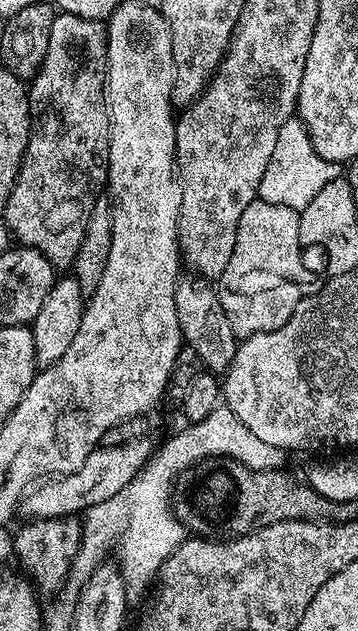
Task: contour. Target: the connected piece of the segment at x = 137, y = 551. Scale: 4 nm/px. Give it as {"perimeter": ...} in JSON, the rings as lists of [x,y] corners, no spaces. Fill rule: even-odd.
{"perimeter":[[[172,448],[155,449],[149,463],[141,468],[132,483],[124,487],[114,498],[95,504],[82,516],[80,552],[72,559],[71,579],[82,586],[92,577],[92,572],[105,563],[108,547],[116,540],[120,551],[119,567],[125,577],[131,578],[139,572],[155,577],[164,560],[185,539],[186,529],[179,520],[168,520],[164,516],[164,480],[172,470]]]}

